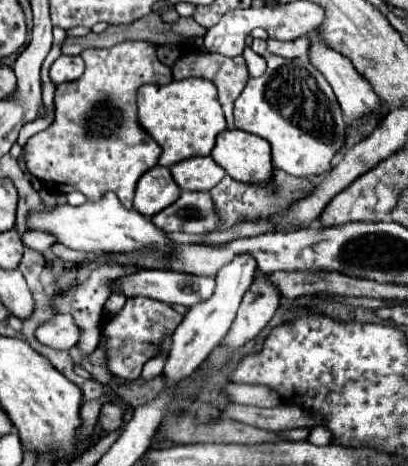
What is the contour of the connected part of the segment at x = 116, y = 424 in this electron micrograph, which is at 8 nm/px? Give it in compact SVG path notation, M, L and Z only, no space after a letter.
M112 402L110 404L104 404L102 414L98 418L100 424L102 424L102 428L104 428L104 432L114 432L114 430L118 430L122 426L126 408L128 408L126 402L124 404L112 404Z

